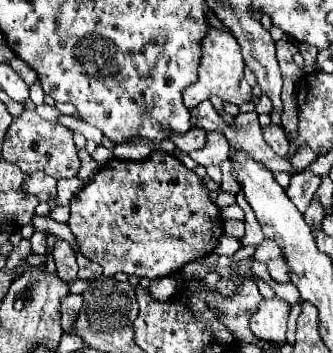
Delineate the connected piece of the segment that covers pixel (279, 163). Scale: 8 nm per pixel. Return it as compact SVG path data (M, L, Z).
M256 112L246 114L246 128L242 126L236 130L228 130L226 140L230 142L232 148L242 148L242 150L250 152L250 156L254 156L254 160L266 164L266 168L270 168L272 172L286 172L290 176L298 174L298 170L290 164L290 160L284 160L278 154L274 154L274 150L264 142Z

